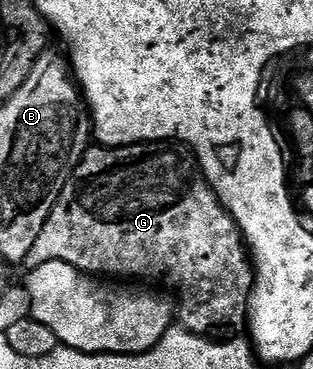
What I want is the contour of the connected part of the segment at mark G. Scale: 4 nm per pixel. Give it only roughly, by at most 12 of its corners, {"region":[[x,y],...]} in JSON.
{"region":[[168,142],[89,147],[23,267],[176,288],[236,338],[244,235]]}

